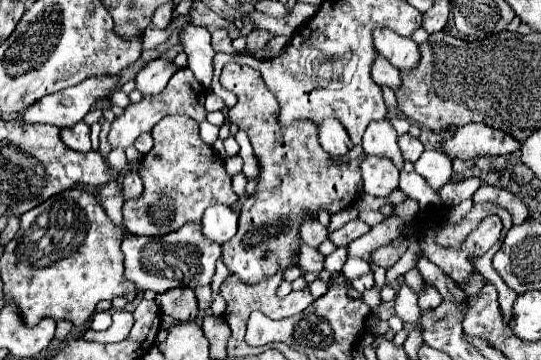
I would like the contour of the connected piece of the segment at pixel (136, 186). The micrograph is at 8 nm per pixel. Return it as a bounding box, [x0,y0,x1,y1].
[122,170,142,198]

